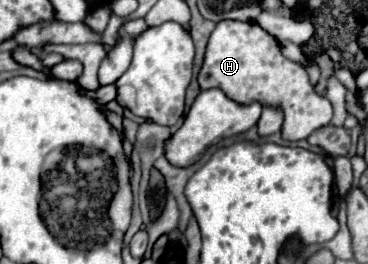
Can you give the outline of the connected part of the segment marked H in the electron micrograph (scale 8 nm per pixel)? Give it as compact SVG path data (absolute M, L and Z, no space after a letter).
M222 20L216 24L206 46L198 84L200 90L220 88L236 104L258 102L282 110L282 138L290 142L308 138L314 130L328 126L332 120L332 104L314 92L308 72L300 64L284 58L278 40L256 22Z

